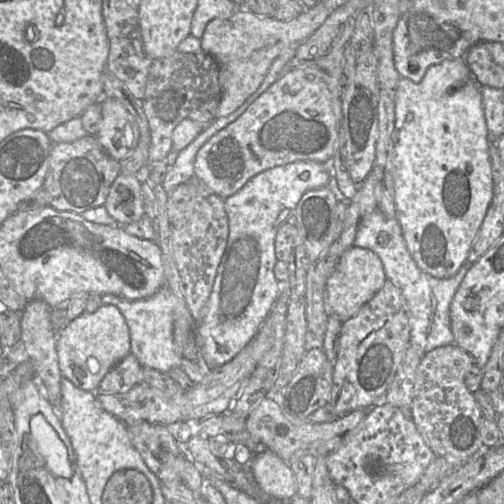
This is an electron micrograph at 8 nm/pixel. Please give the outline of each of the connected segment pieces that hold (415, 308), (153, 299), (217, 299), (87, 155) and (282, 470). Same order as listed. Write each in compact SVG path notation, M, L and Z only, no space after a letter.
M378 207L361 221L354 246L376 253L382 261L387 280L402 291L410 312L410 344L418 346L424 355L435 348L454 344L450 304L473 263L463 264L454 276L447 279L437 279L423 272L406 246L397 219L387 218Z
M165 284L153 295L139 300L127 300L120 296L101 295L104 305L116 306L124 316L129 332L131 353L144 368L168 373L173 368L180 367L181 359L176 352L173 337L173 308L175 298Z
M333 160L327 162L295 161L265 170L251 178L239 191L225 199L229 234L225 252L207 303L206 314L196 325L199 349L206 364L212 369L230 362L256 336L269 316L276 300L282 294L281 285L274 276L275 237L280 227L292 223L298 202L309 190L327 187L333 175Z
M87 135L73 142L52 144L43 188L49 194L52 208L81 214L105 204L110 187L120 173L120 161L103 149L95 135Z
M266 450L254 454L249 468L261 490L270 498L288 501L297 496L297 483L292 469L273 452Z

